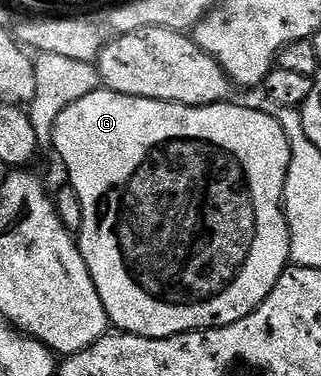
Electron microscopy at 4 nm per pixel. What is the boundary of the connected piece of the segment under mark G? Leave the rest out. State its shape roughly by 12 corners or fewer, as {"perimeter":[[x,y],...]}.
{"perimeter":[[101,87],[54,119],[117,330],[246,319],[289,268],[269,113]]}

